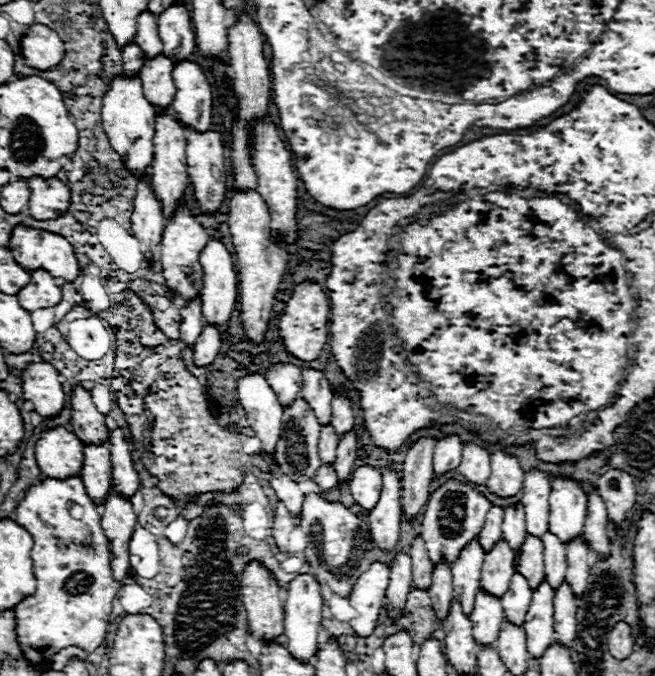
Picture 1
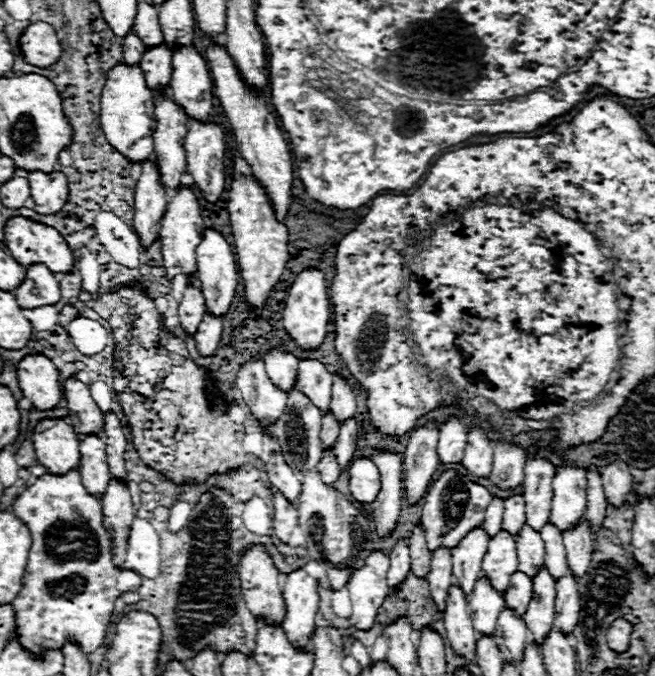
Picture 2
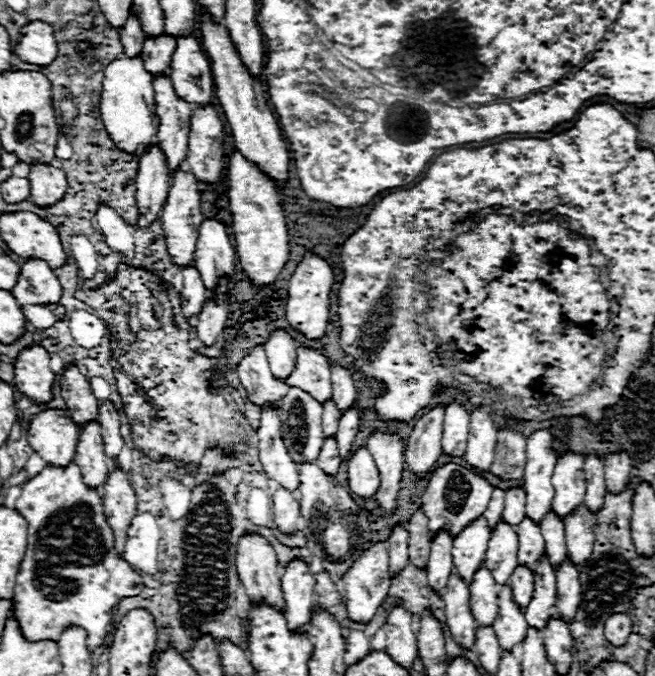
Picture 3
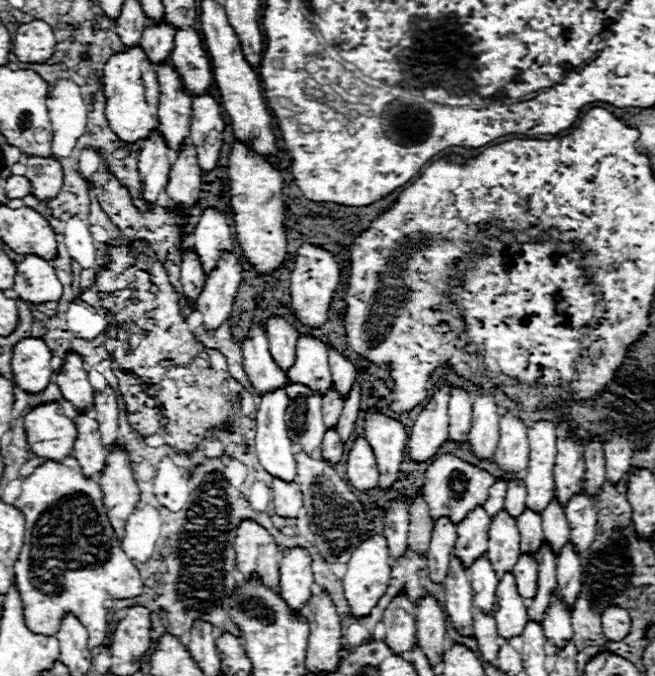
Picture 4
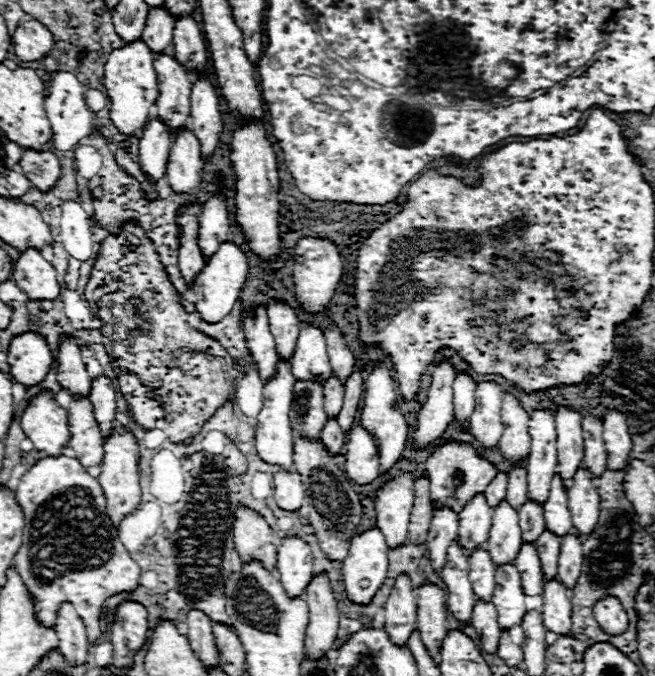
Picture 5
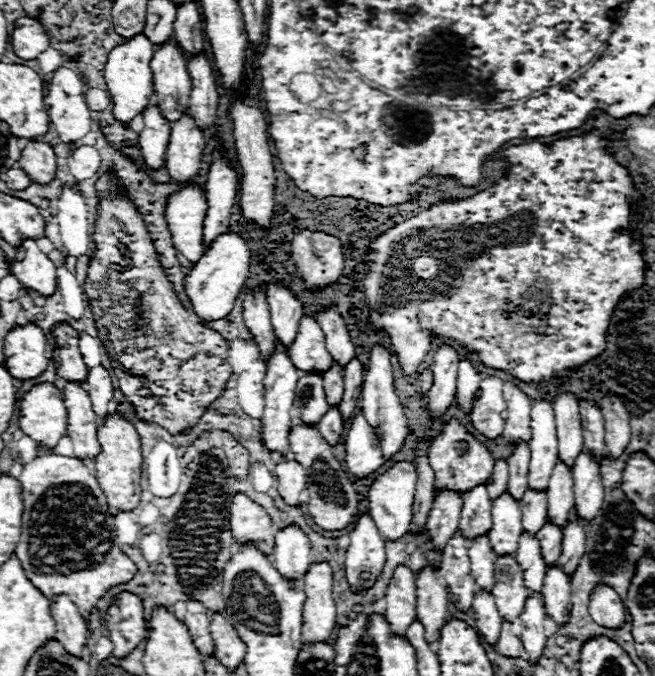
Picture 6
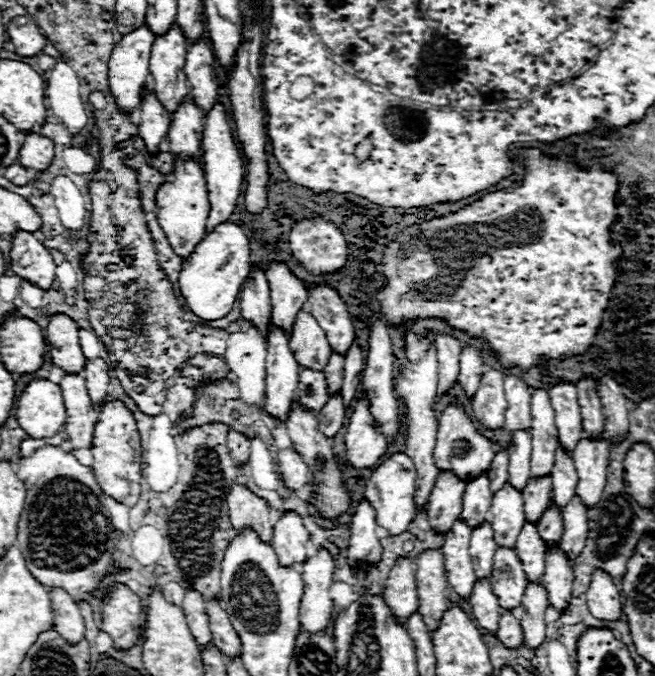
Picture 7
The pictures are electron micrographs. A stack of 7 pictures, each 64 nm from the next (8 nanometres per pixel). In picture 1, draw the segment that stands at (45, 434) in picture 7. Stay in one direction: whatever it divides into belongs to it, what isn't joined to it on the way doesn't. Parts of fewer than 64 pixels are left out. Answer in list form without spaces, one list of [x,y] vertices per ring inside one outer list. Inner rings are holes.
[[[64,426],[44,430],[36,442],[36,462],[46,478],[80,478],[84,444]]]

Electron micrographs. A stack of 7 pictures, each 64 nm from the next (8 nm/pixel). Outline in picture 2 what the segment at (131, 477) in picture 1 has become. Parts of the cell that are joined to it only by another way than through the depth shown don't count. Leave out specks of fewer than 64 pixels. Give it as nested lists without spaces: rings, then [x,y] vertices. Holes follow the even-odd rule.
[[[112,412],[104,414],[104,440],[106,440],[106,446],[108,446],[106,454],[108,454],[108,466],[110,466],[112,476],[128,486],[130,480],[128,480],[128,474],[126,474],[126,466],[124,466],[124,452],[126,452],[128,440],[122,432],[120,420]]]

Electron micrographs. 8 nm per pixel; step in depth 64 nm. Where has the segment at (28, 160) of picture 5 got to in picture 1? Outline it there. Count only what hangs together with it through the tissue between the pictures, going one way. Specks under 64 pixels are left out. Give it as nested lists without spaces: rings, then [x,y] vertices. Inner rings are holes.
[[[30,178],[30,202],[28,214],[36,220],[52,220],[66,214],[70,204],[70,192],[58,178]]]

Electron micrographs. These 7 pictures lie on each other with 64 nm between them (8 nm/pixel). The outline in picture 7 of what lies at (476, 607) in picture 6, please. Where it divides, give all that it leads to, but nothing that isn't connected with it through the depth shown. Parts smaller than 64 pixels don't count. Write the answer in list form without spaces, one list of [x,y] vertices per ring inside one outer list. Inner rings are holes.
[[[482,580],[482,582],[474,584],[470,604],[472,604],[472,614],[474,614],[476,622],[478,622],[478,626],[482,630],[486,630],[488,634],[496,636],[502,608],[498,606],[498,600],[496,600],[488,580]]]

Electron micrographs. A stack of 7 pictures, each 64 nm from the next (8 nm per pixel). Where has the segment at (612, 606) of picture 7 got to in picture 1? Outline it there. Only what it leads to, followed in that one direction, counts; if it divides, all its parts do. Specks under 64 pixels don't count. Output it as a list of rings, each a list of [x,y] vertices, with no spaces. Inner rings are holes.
[[[618,622],[610,632],[608,632],[608,650],[610,654],[620,660],[620,658],[628,658],[628,654],[634,648],[636,638],[632,636],[632,628],[626,622]]]

